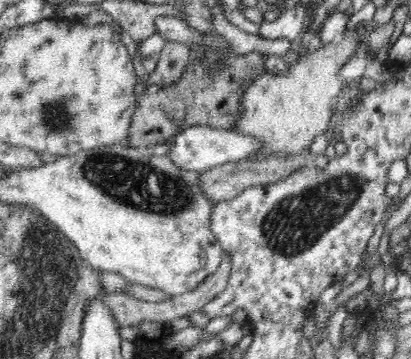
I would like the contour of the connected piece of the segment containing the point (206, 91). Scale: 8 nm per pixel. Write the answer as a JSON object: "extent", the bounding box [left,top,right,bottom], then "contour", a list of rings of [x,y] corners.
{"extent":[127,51,264,147],"contour":[[[258,51],[252,54],[242,55],[242,60],[235,54],[228,56],[224,60],[224,68],[218,74],[218,78],[207,78],[207,76],[196,77],[189,68],[185,69],[180,76],[180,80],[172,86],[158,86],[157,84],[150,84],[147,89],[138,95],[136,100],[136,110],[132,114],[130,129],[128,130],[127,139],[132,143],[132,146],[152,147],[157,144],[166,144],[166,140],[173,135],[177,135],[184,127],[192,125],[210,125],[217,129],[230,129],[236,125],[236,120],[240,118],[240,100],[246,86],[251,82],[250,78],[254,76],[254,68],[252,64],[260,64],[264,62],[264,54],[258,54]]]}

